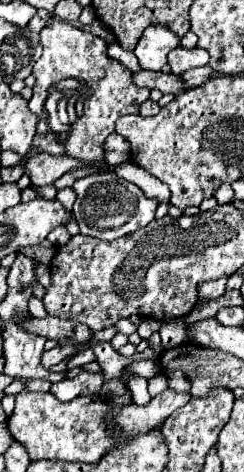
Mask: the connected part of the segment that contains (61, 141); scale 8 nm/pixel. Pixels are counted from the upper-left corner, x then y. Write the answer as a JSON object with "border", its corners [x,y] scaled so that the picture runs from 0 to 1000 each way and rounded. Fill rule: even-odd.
{"border":[[[213,42],[213,47],[197,55],[180,55],[164,68],[164,93],[172,93],[180,110],[172,110],[164,127],[139,136],[131,157],[148,161],[148,178],[139,178],[139,203],[115,216],[115,229],[148,246],[164,246],[131,309],[156,314],[164,322],[189,322],[213,331],[320,335],[344,347],[336,356],[287,360],[221,386],[221,394],[238,403],[254,403],[369,369],[443,364],[434,335],[426,335],[426,297],[467,280],[467,263],[492,246],[566,242],[574,220],[615,208],[615,191],[557,182],[541,174],[541,153],[434,114],[443,93],[418,81],[369,72],[361,64],[262,51],[254,42]],[[262,165],[311,165],[311,169],[344,174],[361,182],[361,203],[352,203],[352,220],[344,220],[344,242],[295,263],[287,280],[230,284],[197,267],[197,237],[180,233],[180,216],[197,208],[197,195]]]}

